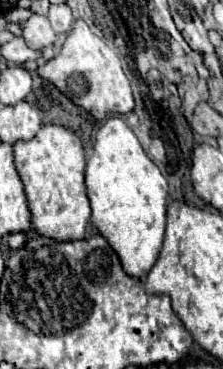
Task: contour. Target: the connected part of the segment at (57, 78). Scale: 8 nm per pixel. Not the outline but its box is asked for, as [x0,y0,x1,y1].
[38,19,134,121]

